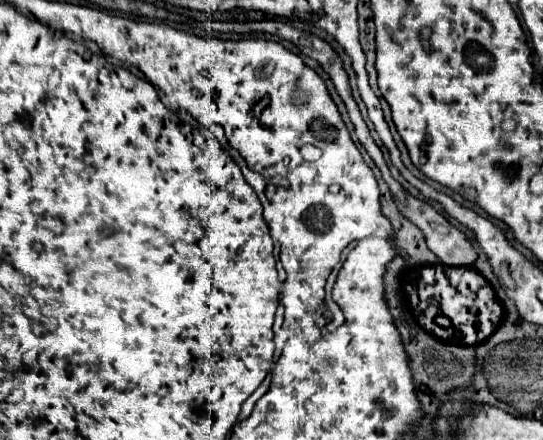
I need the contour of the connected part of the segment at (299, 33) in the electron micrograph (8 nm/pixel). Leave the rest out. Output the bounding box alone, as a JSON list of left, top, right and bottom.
[253,20,371,148]

